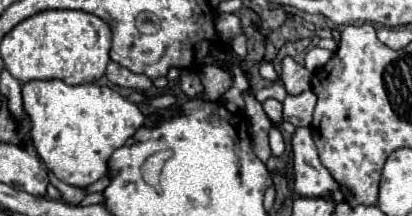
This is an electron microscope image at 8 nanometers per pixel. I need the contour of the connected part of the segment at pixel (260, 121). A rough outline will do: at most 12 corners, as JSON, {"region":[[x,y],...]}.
{"region":[[244,92],[250,110],[254,154],[266,162],[272,156],[268,130],[272,120],[252,94]]}

